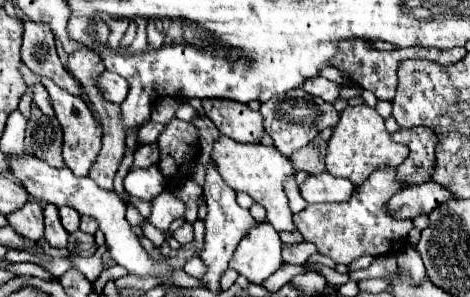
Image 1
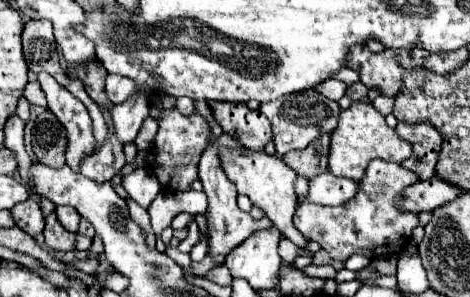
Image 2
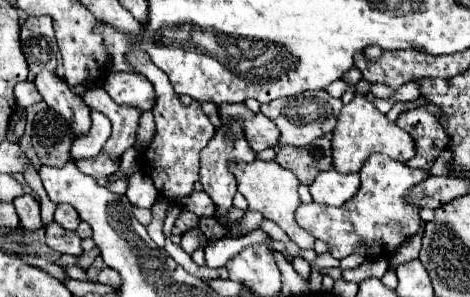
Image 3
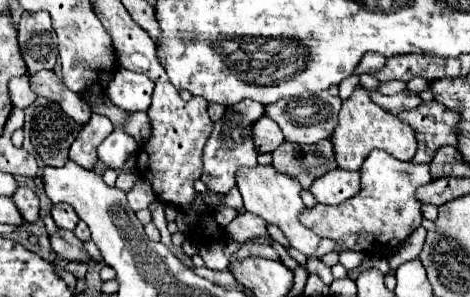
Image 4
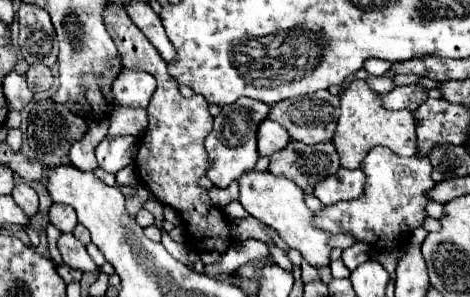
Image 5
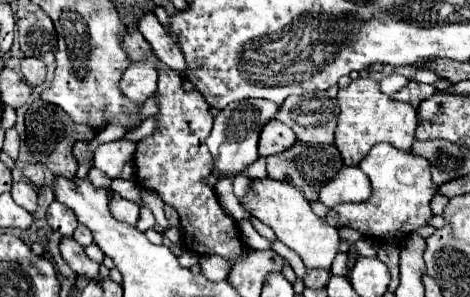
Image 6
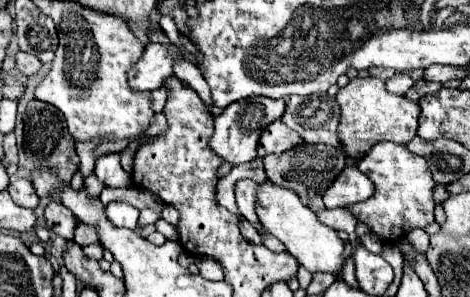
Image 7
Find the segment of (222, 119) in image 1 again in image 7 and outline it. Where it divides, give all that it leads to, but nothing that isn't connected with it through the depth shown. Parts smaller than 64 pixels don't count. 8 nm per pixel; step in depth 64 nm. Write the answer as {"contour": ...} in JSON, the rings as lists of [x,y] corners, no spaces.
{"contour":[[[276,120],[262,132],[258,142],[258,156],[264,158],[264,154],[282,154],[296,148],[298,144],[302,144],[300,134],[288,128],[282,120]]]}

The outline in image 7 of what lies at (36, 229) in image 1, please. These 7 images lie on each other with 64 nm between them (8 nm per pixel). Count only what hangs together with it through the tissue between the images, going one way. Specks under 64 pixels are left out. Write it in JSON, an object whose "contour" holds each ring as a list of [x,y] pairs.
{"contour":[[[18,178],[18,180],[10,182],[8,192],[10,192],[12,200],[14,200],[18,206],[24,206],[24,208],[36,208],[36,206],[38,206],[36,190],[32,188],[32,182],[26,180],[26,178]]]}

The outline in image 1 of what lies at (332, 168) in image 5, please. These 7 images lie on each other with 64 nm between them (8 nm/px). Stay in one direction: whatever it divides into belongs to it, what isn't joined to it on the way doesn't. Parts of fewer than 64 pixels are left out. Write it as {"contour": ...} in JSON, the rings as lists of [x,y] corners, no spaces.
{"contour":[[[326,128],[322,130],[310,144],[306,144],[304,148],[296,150],[290,160],[294,164],[294,170],[296,172],[306,172],[306,174],[320,174],[326,170],[324,166],[324,158],[326,158],[326,146],[328,146],[328,140],[330,140],[330,134],[332,130]]]}

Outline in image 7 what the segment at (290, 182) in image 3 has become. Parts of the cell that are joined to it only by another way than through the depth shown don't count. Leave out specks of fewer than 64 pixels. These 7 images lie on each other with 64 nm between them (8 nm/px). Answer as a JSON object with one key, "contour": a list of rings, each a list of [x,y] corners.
{"contour":[[[270,182],[260,184],[258,200],[256,200],[256,214],[258,214],[260,222],[262,222],[262,226],[272,236],[276,236],[286,246],[286,250],[306,270],[310,270],[312,274],[316,274],[316,272],[328,272],[328,274],[334,274],[334,276],[338,276],[342,272],[342,268],[346,264],[344,242],[338,238],[336,230],[324,226],[316,218],[316,214],[300,202],[300,198],[296,196],[296,192],[292,192],[288,188],[280,188],[280,186],[270,184]]]}

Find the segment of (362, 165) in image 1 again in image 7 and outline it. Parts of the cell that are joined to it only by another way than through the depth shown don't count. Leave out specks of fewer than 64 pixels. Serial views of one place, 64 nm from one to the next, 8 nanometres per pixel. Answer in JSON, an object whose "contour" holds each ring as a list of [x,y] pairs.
{"contour":[[[374,76],[352,78],[344,88],[338,90],[336,100],[342,108],[338,134],[340,134],[342,144],[348,150],[350,158],[360,158],[376,142],[390,140],[390,142],[404,144],[416,136],[418,116],[420,116],[418,102],[414,102],[406,96],[388,92],[384,80],[380,80],[380,78],[374,78]]]}

